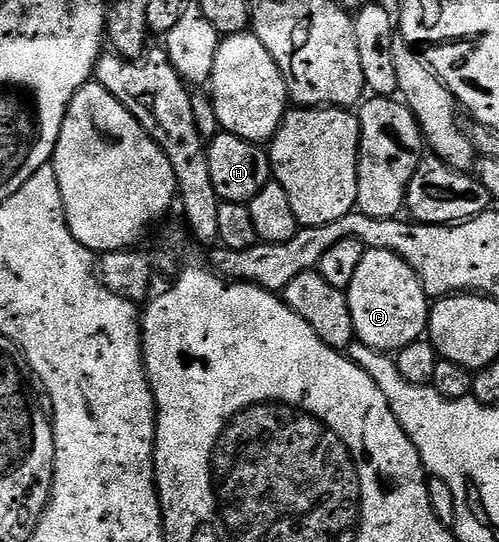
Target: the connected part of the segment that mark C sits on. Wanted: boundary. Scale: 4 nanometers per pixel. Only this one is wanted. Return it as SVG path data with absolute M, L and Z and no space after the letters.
M367 250L351 286L347 289L353 335L358 341L386 354L396 354L411 342L422 339L431 324L431 300L419 278L395 253Z

